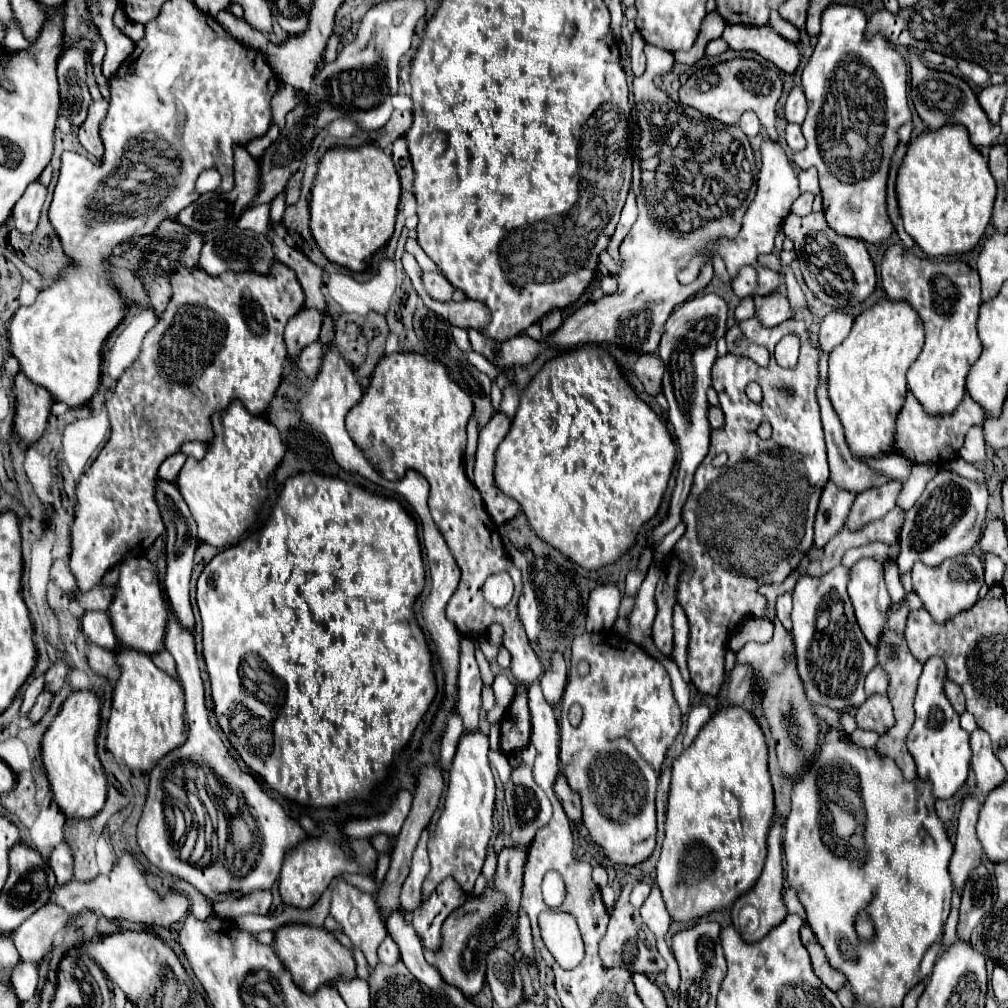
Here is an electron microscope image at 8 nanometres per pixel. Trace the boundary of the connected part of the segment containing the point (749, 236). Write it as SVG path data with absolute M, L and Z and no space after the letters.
M766 136L764 144L760 148L760 158L762 158L762 168L758 174L758 188L756 188L756 196L744 216L742 230L736 236L736 240L720 240L716 244L714 252L724 258L730 278L734 278L742 266L748 266L748 264L754 266L758 270L758 282L760 282L758 294L770 294L780 286L780 274L760 266L756 262L756 258L760 254L768 254L774 250L774 236L776 236L782 220L790 214L792 202L800 196L800 186L798 186L798 176L792 168L792 162L780 142L774 142L772 138Z

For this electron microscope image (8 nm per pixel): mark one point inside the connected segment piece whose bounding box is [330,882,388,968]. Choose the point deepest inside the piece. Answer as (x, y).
(356, 912)

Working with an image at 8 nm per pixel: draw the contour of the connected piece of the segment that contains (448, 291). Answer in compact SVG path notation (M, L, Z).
M422 272L422 284L432 300L448 302L454 296L452 284L440 272Z

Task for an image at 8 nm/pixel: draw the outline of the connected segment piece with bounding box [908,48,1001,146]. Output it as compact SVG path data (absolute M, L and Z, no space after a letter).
M914 48L908 50L908 62L910 62L910 78L912 78L912 92L910 92L912 102L918 116L928 124L928 128L936 130L948 122L958 122L968 128L974 146L990 146L992 140L999 136L1001 128L988 120L974 90L960 76L952 76L948 72L940 72L924 66L924 62L918 58Z

